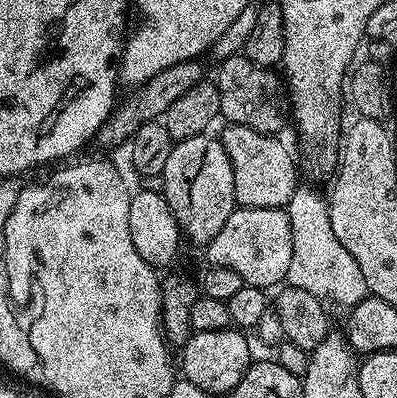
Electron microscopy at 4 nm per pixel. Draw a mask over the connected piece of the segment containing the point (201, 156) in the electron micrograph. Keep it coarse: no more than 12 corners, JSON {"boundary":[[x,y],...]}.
{"boundary":[[213,134],[176,141],[159,183],[186,241],[238,207]]}

